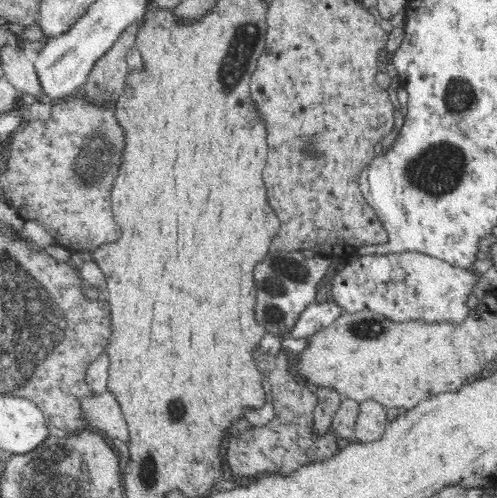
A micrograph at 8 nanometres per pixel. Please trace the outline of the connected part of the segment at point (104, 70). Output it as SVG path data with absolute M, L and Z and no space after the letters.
M133 25L123 31L121 38L110 46L110 50L94 62L85 84L80 88L85 98L89 98L93 104L106 106L112 102L115 104L120 98L130 71L126 63L126 52L135 46L142 25Z

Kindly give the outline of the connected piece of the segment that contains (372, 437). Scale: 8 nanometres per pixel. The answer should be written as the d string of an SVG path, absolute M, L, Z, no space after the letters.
M365 401L359 404L355 426L355 438L358 443L378 441L385 434L386 409L376 401Z

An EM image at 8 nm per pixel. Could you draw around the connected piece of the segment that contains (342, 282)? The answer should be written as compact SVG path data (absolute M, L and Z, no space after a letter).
M420 252L386 253L383 255L354 255L339 268L331 281L334 302L343 312L371 310L394 322L406 322L422 319L426 323L450 321L459 323L466 320L468 296L476 286L476 275L469 268L458 268L449 262Z

